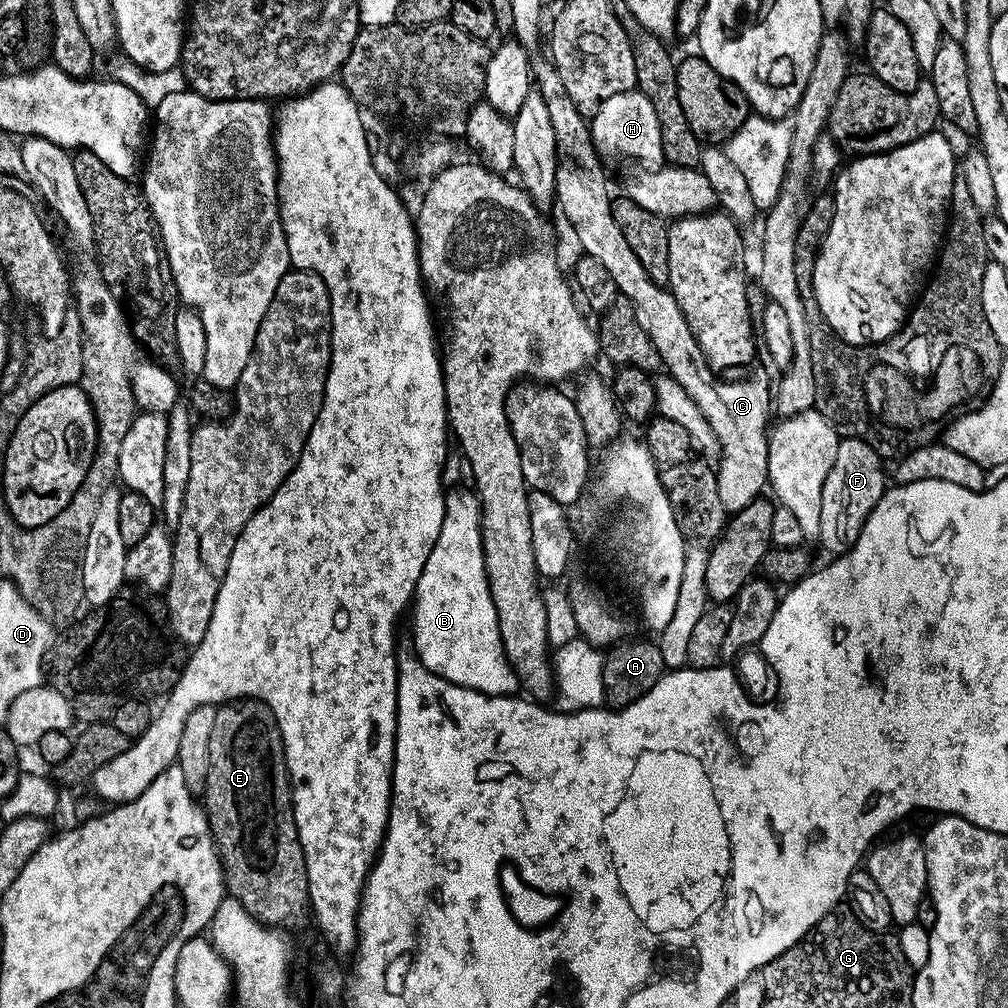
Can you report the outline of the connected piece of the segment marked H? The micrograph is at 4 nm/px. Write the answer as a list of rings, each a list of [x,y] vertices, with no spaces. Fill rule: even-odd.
[[[639,90],[614,94],[614,98],[606,98],[596,115],[590,120],[590,140],[597,144],[604,152],[612,156],[625,156],[628,160],[641,160],[644,166],[660,166],[665,163],[664,151],[662,150],[662,130],[658,126],[658,114],[654,114],[654,106],[646,94]]]

